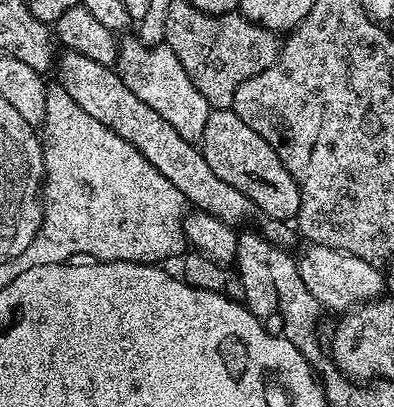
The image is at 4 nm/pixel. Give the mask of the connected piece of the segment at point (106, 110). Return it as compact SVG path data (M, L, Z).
M63 50L56 59L56 82L84 109L84 113L89 113L100 121L108 129L112 129L124 141L128 141L138 150L180 193L185 197L187 204L191 208L208 213L220 221L231 225L246 223L253 215L259 214L258 206L254 204L236 185L228 185L228 181L220 181L216 173L212 173L212 168L208 166L208 161L204 161L201 150L195 144L184 141L156 109L151 109L149 105L144 105L128 85L118 76L117 70L113 66L105 67L96 61L84 57L84 53Z

